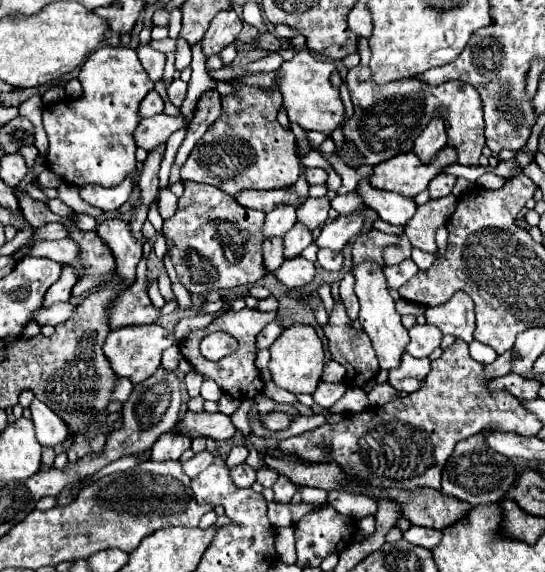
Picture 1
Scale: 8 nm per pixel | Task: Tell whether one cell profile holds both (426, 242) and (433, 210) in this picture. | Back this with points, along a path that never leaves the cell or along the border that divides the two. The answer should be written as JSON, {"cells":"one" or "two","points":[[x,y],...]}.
{"cells":"one","points":[[424,226]]}

